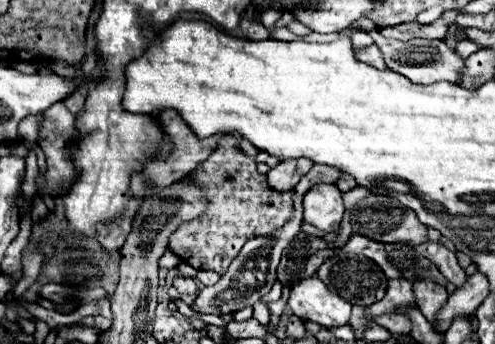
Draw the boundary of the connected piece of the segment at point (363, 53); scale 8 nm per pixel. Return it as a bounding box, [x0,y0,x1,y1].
[355,45,387,69]

